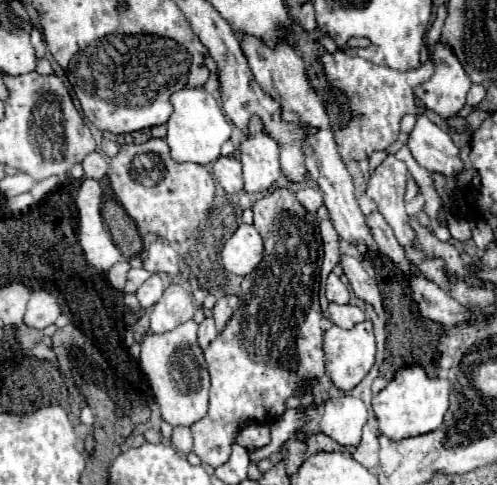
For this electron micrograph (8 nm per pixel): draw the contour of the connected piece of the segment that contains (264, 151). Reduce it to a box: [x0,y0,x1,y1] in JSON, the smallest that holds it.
[240,116,280,192]

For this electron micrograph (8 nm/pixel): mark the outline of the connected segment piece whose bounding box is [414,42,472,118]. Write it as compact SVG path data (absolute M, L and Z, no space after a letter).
M438 42L432 60L436 68L434 76L420 84L414 94L442 118L458 116L466 104L466 94L472 82L448 46Z

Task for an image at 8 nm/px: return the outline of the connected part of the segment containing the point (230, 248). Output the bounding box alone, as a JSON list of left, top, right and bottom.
[222,224,262,276]

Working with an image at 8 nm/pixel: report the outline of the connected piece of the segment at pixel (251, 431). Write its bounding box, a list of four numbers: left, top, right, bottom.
[236,424,270,452]

